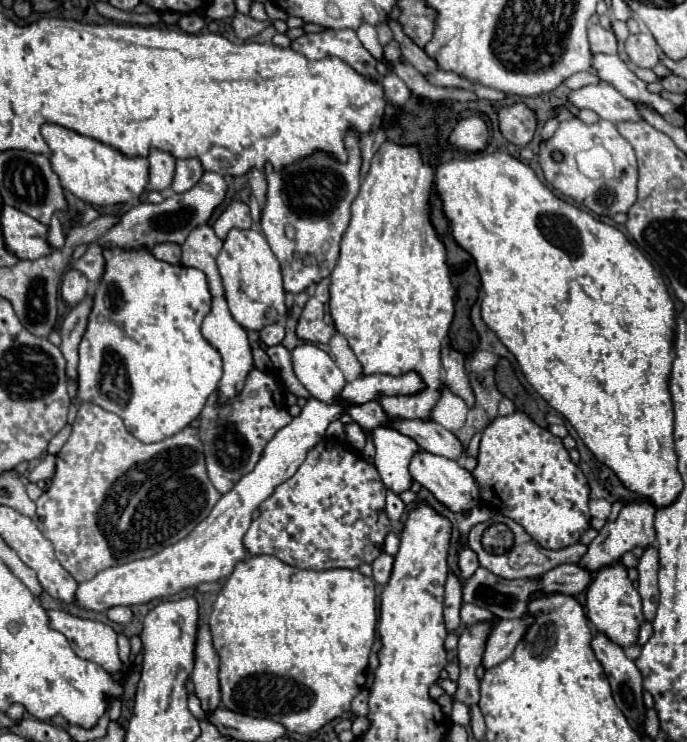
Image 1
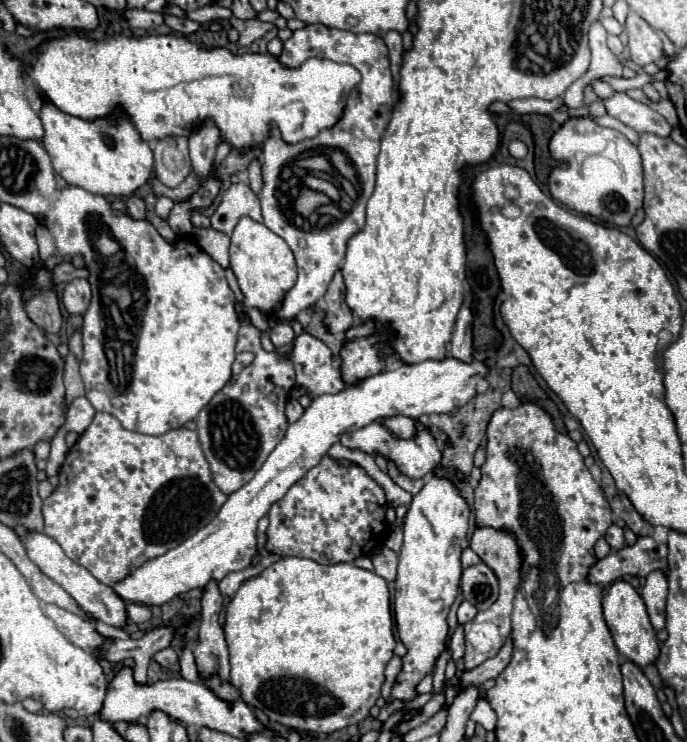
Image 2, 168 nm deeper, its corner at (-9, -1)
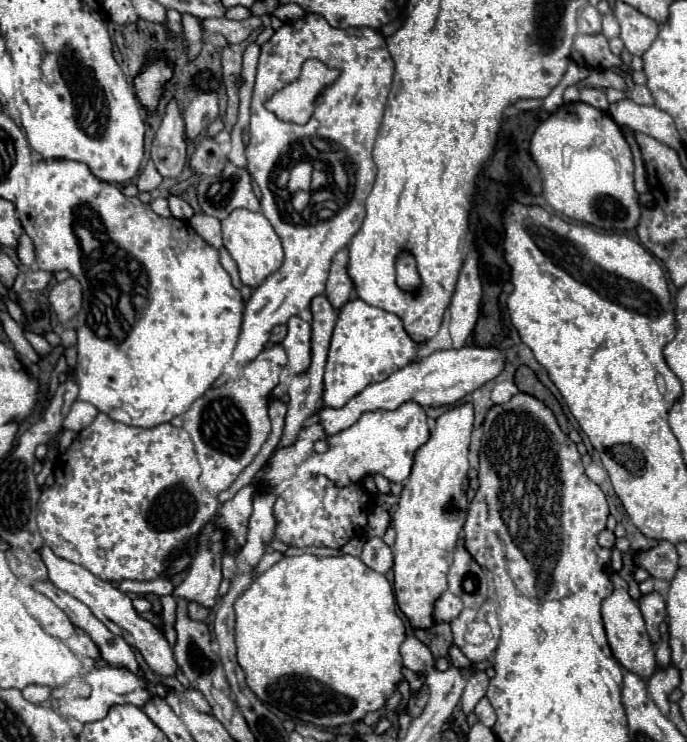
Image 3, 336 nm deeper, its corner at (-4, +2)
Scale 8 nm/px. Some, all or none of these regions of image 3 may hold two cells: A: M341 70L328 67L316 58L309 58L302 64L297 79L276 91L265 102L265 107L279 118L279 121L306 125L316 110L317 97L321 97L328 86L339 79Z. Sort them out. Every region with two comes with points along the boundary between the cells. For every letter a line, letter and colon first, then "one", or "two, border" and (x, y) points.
A: one

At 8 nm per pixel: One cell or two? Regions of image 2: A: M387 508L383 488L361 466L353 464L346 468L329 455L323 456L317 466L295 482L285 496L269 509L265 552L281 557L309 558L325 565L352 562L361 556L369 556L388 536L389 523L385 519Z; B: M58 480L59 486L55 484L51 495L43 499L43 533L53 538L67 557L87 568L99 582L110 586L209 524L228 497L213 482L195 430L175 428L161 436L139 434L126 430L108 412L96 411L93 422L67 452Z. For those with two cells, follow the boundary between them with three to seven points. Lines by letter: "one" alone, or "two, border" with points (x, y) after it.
A: one
B: one

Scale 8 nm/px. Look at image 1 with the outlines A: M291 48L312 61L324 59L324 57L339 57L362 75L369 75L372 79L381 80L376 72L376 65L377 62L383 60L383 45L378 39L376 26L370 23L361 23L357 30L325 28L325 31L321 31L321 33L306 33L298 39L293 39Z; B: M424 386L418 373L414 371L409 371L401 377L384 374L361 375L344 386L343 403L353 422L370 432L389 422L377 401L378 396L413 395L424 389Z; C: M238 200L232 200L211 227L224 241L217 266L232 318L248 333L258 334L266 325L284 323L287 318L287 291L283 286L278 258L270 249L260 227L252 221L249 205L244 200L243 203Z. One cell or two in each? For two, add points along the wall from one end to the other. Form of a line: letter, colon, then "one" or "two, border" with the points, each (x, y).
A: two, border (356, 30), (355, 34), (359, 42), (377, 61)
B: two, border (376, 400), (372, 399), (366, 402), (346, 405)
C: two, border (255, 226), (246, 229), (233, 228), (222, 239)

